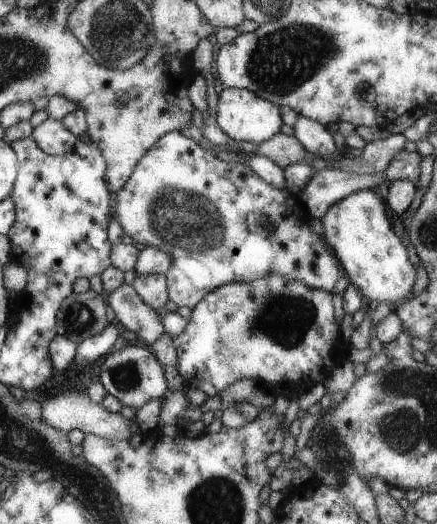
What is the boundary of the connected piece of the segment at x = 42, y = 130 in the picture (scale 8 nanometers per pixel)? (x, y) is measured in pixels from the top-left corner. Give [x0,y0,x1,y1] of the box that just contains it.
[32,118,77,156]

